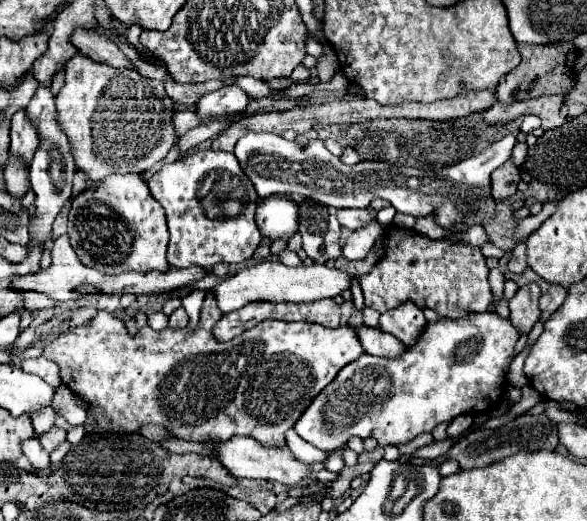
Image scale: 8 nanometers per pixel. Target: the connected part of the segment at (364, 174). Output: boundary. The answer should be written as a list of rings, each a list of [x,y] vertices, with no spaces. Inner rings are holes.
[[[247,133],[247,135],[243,135],[235,145],[235,157],[239,159],[239,165],[245,171],[245,175],[255,185],[255,191],[259,197],[267,197],[273,193],[293,193],[293,195],[301,195],[307,199],[315,199],[315,201],[329,205],[329,207],[335,207],[335,209],[369,207],[369,203],[375,197],[381,197],[381,199],[391,201],[391,205],[399,213],[413,215],[413,217],[433,215],[433,219],[439,227],[451,229],[457,223],[461,223],[465,227],[473,227],[473,225],[485,225],[485,223],[495,219],[497,209],[495,209],[495,199],[491,197],[491,179],[489,177],[499,165],[503,165],[511,157],[511,149],[517,143],[515,135],[517,133],[511,133],[509,137],[503,137],[501,141],[489,145],[481,155],[469,157],[469,159],[455,163],[455,165],[449,165],[449,167],[429,169],[429,171],[415,169],[415,167],[395,167],[395,165],[389,165],[387,161],[361,161],[357,165],[345,165],[339,157],[335,157],[327,151],[327,147],[323,145],[321,139],[309,141],[305,147],[299,147],[295,141],[287,141],[287,139],[273,135],[273,133]]]

